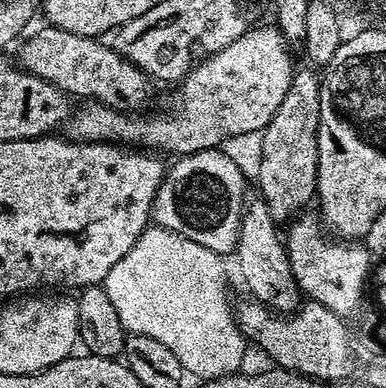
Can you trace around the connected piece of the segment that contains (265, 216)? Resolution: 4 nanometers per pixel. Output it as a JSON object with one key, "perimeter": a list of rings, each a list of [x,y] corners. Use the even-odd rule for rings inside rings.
{"perimeter":[[[254,195],[247,200],[240,219],[238,236],[238,269],[242,272],[242,281],[251,298],[259,301],[276,313],[292,313],[303,304],[304,294],[298,287],[296,275],[292,275],[292,263],[279,224],[274,220],[272,211],[268,211],[266,202],[261,196]],[[279,229],[279,233],[278,233]]]}

